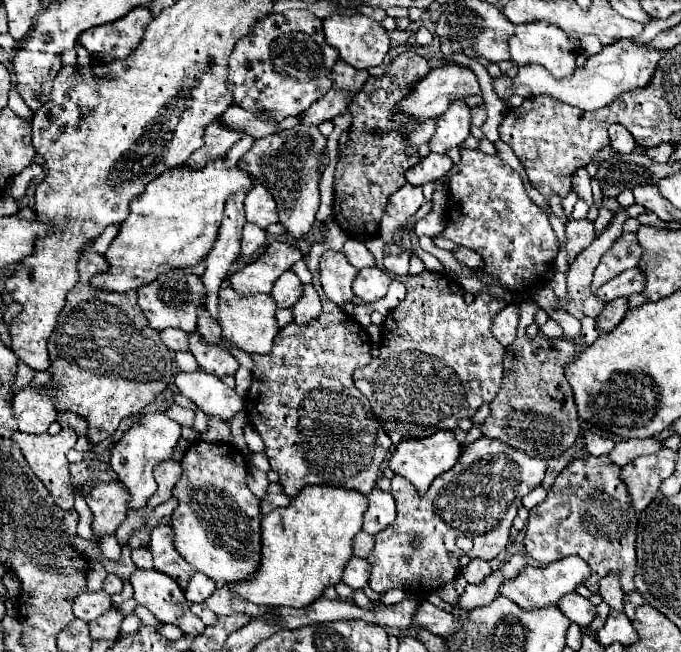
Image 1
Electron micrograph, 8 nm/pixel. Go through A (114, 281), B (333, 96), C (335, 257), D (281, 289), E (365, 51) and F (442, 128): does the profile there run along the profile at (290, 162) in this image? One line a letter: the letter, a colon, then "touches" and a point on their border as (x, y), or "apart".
A: touches (247, 171)
B: touches (309, 125)
C: apart
D: apart
E: apart
F: apart

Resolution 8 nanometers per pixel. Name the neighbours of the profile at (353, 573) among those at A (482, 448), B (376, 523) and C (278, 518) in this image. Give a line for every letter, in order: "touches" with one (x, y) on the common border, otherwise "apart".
A: touches (370, 570)
B: apart
C: touches (344, 567)

